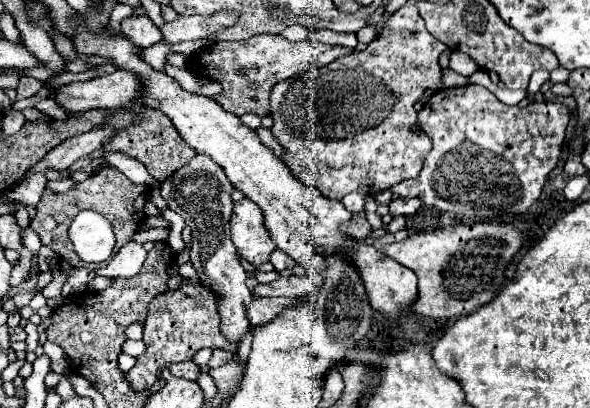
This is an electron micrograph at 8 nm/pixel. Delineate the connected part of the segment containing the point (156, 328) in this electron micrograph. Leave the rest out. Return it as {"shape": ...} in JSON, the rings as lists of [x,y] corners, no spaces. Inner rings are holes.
{"shape":[[[183,278],[181,286],[177,290],[167,290],[161,296],[155,296],[149,304],[149,314],[145,320],[143,330],[143,342],[147,346],[145,354],[137,358],[137,364],[125,374],[127,382],[133,390],[149,390],[157,380],[157,370],[173,364],[173,362],[185,362],[191,360],[193,354],[201,348],[219,348],[227,352],[237,352],[237,344],[229,342],[221,334],[221,318],[217,310],[219,296],[205,288],[201,282],[193,282],[189,278]]]}

